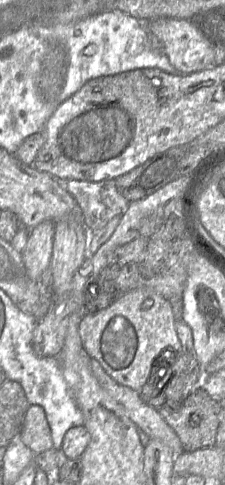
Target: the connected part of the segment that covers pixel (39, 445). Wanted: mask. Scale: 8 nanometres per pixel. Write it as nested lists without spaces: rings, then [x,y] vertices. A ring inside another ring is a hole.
[[[30,405],[28,407],[20,431],[20,438],[34,454],[53,448],[50,427],[41,406]]]

